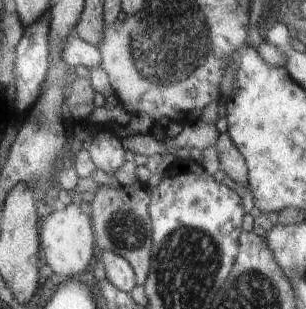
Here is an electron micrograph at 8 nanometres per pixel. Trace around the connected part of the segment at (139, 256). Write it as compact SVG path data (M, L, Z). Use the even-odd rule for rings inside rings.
M137 180L133 185L99 185L92 201L93 224L96 228L97 248L99 252L111 250L117 256L125 258L136 276L136 284L145 284L151 258L152 224L149 216L149 199L152 188Z

